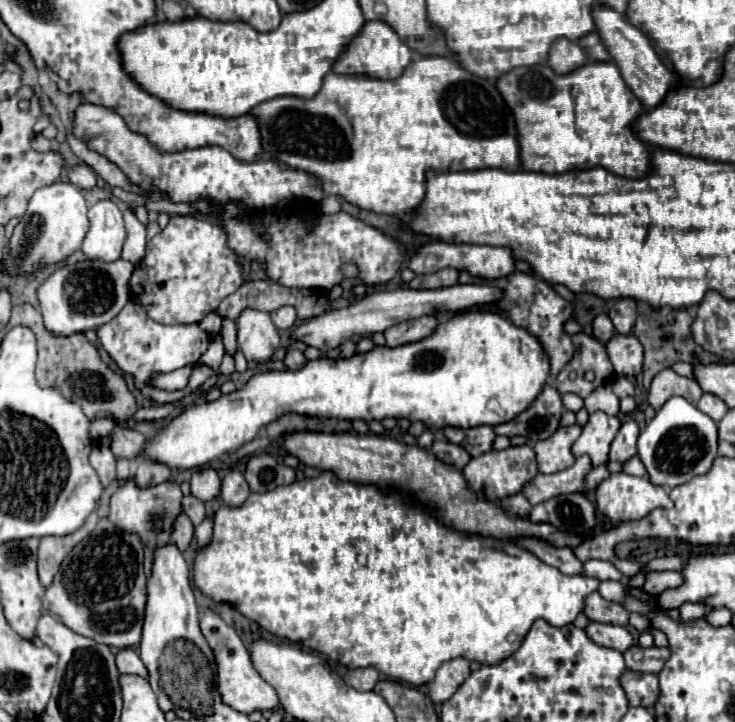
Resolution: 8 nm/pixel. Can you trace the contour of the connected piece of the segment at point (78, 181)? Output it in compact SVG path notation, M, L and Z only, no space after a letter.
M77 164L77 166L71 166L67 170L67 176L69 176L69 182L83 188L83 190L93 190L97 186L97 176L95 172L87 166L87 164Z

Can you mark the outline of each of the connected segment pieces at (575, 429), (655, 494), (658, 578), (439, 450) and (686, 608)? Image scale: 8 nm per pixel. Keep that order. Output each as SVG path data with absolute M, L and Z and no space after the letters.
M575 424L569 428L559 428L549 440L537 442L535 452L537 452L539 472L555 474L573 466L575 456L571 454L571 446L579 438L579 434L581 434L581 426Z
M625 472L611 474L607 480L603 480L595 490L597 508L603 516L607 516L611 522L627 522L627 520L639 520L645 518L655 508L671 508L673 500L669 498L667 490L663 486L651 484L649 478L637 478L629 476Z
M651 571L646 574L644 589L653 595L660 595L667 588L677 588L683 584L683 576L677 571Z
M435 440L431 452L445 464L451 464L453 468L457 468L459 472L465 468L465 464L471 460L471 456L457 444L451 444L447 440Z
M683 604L681 608L679 608L679 616L681 616L681 620L695 620L695 618L703 618L705 616L705 612L707 612L707 608L703 606L703 604Z

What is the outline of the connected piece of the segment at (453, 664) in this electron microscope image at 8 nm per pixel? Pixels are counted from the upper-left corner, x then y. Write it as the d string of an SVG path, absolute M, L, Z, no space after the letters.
M455 658L447 660L435 674L433 682L429 682L429 696L435 704L443 704L449 700L455 690L465 682L465 678L471 674L469 670L469 660L465 658Z

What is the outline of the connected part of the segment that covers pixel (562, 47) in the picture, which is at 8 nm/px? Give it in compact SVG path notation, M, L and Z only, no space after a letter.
M557 38L551 48L549 48L549 58L547 64L557 72L557 74L569 74L583 66L587 62L585 52L571 40Z

